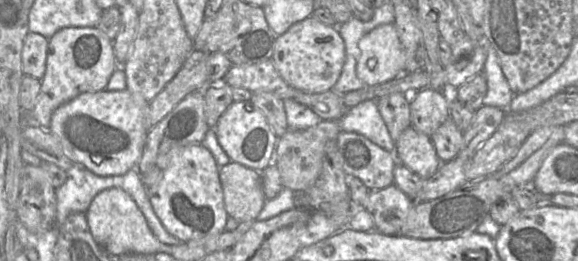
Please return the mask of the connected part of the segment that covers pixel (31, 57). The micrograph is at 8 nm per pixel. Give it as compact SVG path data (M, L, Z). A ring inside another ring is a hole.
M28 32L22 47L21 65L25 75L42 79L46 68L48 39L39 33Z

